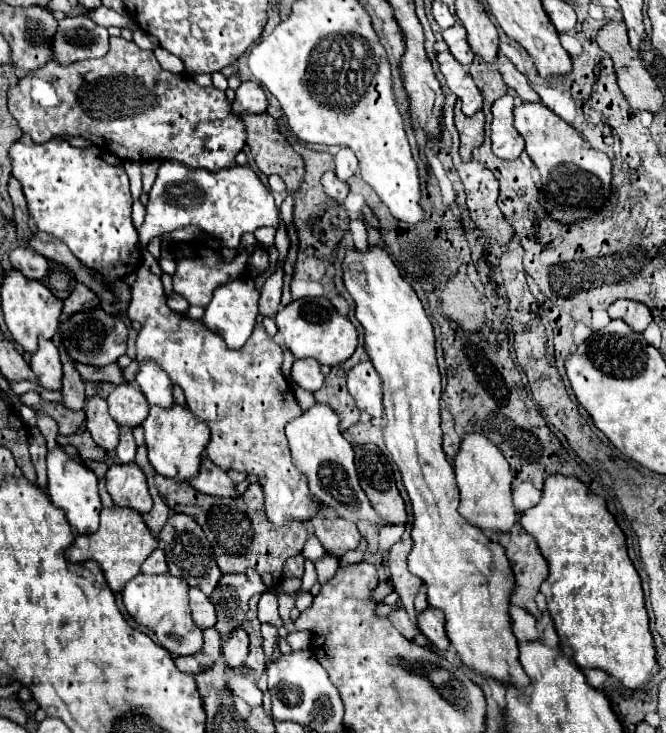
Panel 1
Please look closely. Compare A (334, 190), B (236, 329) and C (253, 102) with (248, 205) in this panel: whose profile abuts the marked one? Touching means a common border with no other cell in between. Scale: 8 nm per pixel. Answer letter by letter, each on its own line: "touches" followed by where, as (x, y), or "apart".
A: apart
B: apart
C: apart

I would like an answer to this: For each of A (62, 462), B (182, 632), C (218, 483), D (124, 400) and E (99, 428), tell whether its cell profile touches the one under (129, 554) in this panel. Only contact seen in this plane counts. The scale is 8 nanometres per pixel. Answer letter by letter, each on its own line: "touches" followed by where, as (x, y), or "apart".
A: touches (94, 531)
B: touches (129, 580)
C: apart
D: apart
E: apart

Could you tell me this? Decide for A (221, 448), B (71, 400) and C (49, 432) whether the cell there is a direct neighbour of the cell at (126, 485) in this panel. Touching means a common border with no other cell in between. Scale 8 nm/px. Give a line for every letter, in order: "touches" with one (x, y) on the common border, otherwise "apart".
A: apart
B: apart
C: apart

